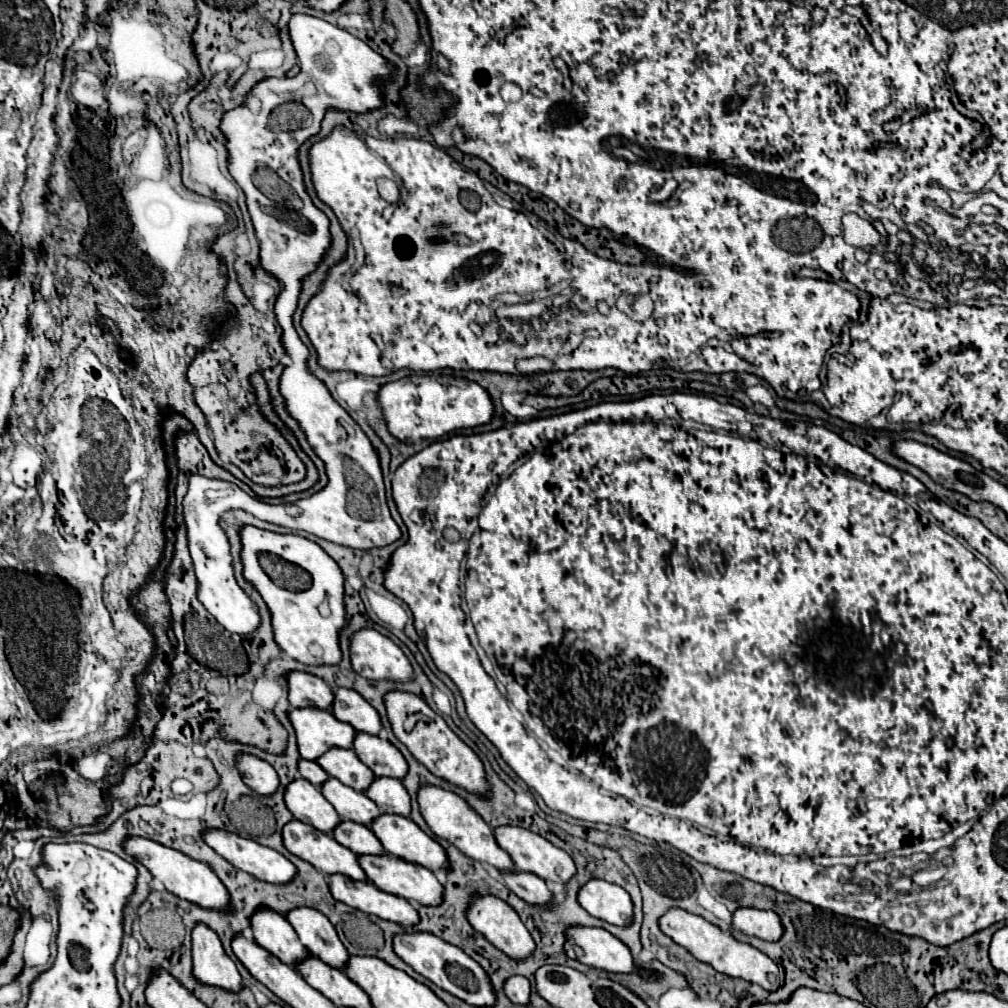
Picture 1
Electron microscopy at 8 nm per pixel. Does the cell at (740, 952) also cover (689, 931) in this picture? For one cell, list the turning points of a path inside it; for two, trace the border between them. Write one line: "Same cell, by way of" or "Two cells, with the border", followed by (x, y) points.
Same cell, by way of (696, 938)

